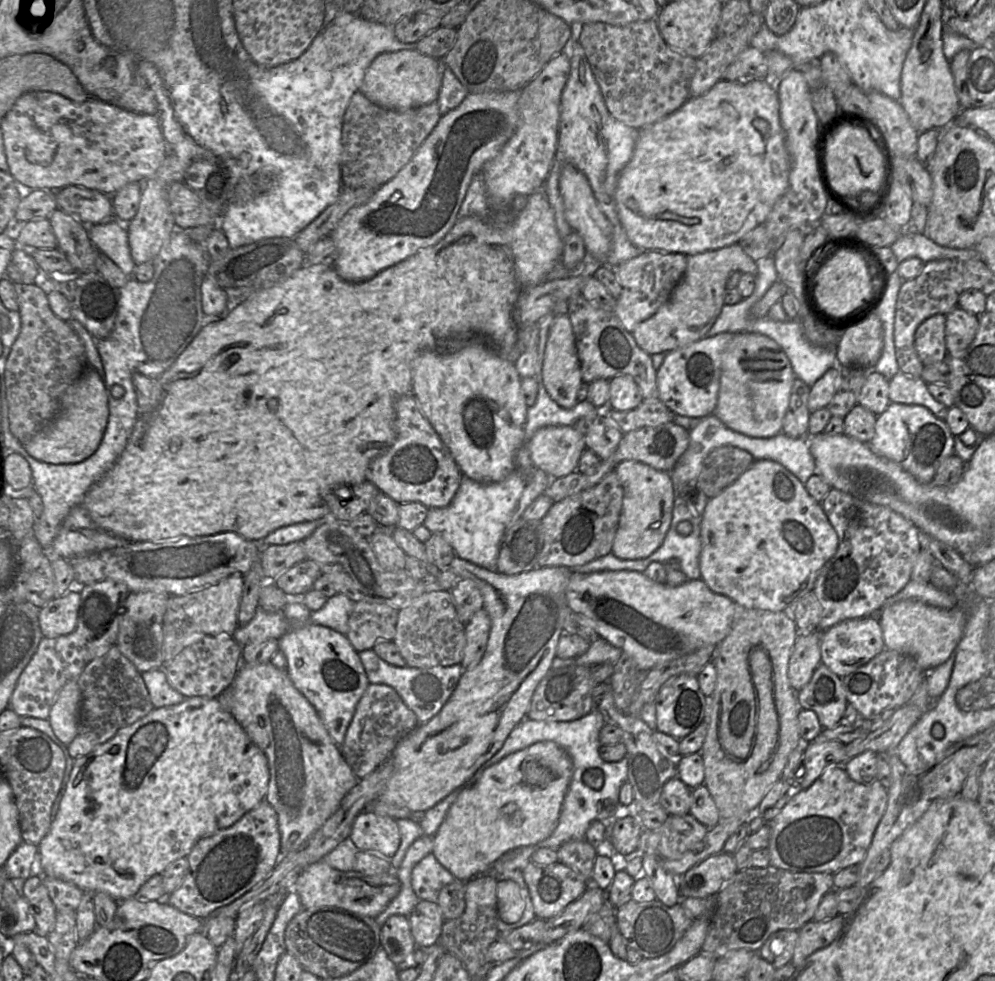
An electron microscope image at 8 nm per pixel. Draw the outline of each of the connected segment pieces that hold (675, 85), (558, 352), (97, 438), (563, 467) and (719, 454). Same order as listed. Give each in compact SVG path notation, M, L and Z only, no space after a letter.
M657 19L614 26L602 22L576 28L574 39L582 46L609 113L619 122L641 129L677 111L690 98L690 82L696 59L671 48L662 38Z
M567 314L556 315L551 323L544 354L543 382L548 395L560 407L571 409L578 403L577 394L583 380L575 335Z
M91 367L57 397L58 412L30 441L24 450L34 459L49 464L76 464L92 456L98 449L109 418L105 380Z
M545 426L538 429L528 441L534 466L552 479L576 471L585 449L583 436L573 426Z
M718 447L704 459L697 488L709 499L716 497L736 481L754 461L754 457L749 452L738 447Z

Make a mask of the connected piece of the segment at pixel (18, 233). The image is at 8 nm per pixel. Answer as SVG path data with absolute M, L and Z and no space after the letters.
M48 219L31 220L12 227L18 247L24 249L56 249L57 239Z

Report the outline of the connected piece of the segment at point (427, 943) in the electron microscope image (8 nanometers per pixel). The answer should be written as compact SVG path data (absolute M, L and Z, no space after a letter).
M420 900L408 920L417 947L429 950L438 944L445 920L436 902Z

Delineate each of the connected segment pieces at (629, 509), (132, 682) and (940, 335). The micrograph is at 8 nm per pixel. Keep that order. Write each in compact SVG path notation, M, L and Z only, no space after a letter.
M625 460L614 469L623 487L624 496L619 525L613 541L612 551L617 558L637 560L649 557L663 543L669 530L674 504L673 485L670 472L656 470L642 462Z
M116 644L88 663L77 682L81 691L78 733L66 746L73 759L91 753L115 736L120 729L132 725L154 709L141 673L120 652Z
M935 314L917 327L914 346L923 365L940 362L947 357L945 323L946 315Z

